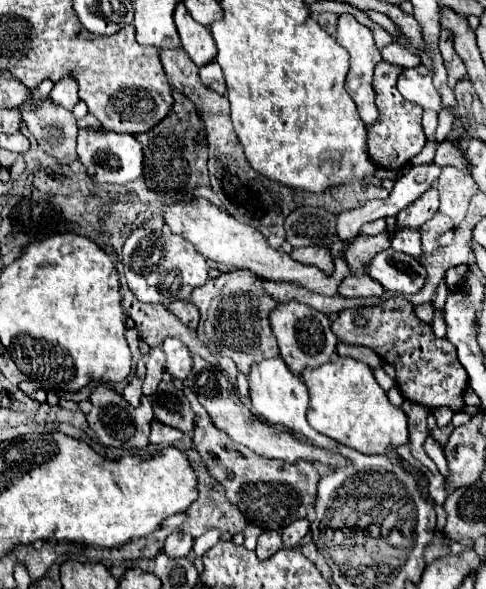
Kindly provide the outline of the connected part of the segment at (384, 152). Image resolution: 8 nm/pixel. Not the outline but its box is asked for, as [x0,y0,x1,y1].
[366,62,426,170]

